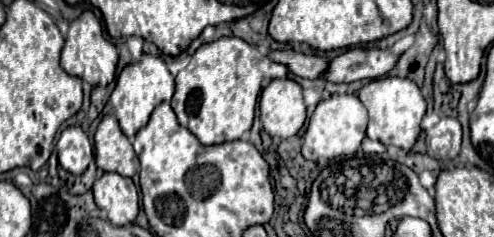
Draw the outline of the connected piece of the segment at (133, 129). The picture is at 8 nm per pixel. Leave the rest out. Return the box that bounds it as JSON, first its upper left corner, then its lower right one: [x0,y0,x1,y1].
[111,54,175,140]

